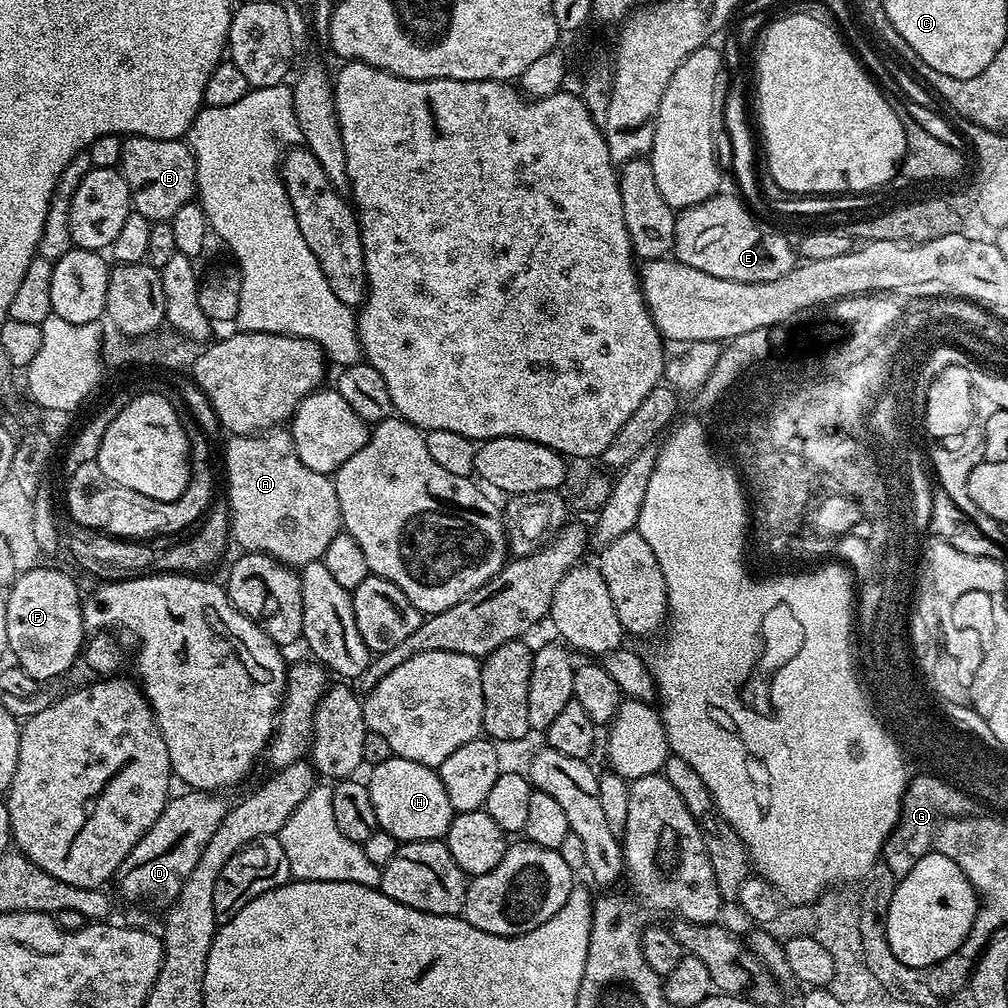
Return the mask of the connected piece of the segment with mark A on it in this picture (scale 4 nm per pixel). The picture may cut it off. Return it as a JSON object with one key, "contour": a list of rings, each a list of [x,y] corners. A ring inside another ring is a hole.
{"contour":[[[277,426],[262,432],[257,432],[255,436],[229,435],[227,439],[228,445],[224,448],[224,472],[228,475],[228,497],[226,497],[226,503],[230,513],[231,539],[235,541],[235,543],[237,540],[237,542],[241,544],[241,549],[243,549],[244,552],[264,552],[268,556],[273,556],[278,562],[287,564],[288,567],[297,570],[315,560],[323,560],[326,554],[326,546],[330,546],[330,542],[342,530],[335,483],[333,483],[325,473],[310,470],[310,466],[306,466],[302,462],[302,458],[298,458],[298,450],[294,446],[294,438],[287,427]]]}

